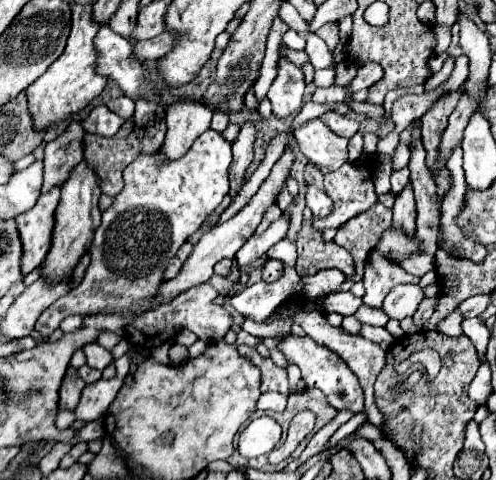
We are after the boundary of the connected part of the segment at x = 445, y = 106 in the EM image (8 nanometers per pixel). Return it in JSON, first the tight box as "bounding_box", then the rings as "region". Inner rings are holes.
{"bounding_box":[421,92,459,170],"region":[[[451,92],[447,96],[443,96],[441,100],[437,100],[433,104],[433,108],[423,114],[421,118],[421,138],[423,138],[423,146],[427,150],[427,166],[429,170],[433,170],[435,162],[437,162],[437,146],[441,142],[441,134],[445,130],[445,122],[449,118],[449,114],[455,110],[459,102],[459,92]]]}

